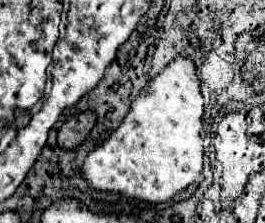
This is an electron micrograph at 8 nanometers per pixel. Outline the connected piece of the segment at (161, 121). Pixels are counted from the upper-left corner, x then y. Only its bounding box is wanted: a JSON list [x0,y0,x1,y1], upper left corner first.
[81,58,203,204]

